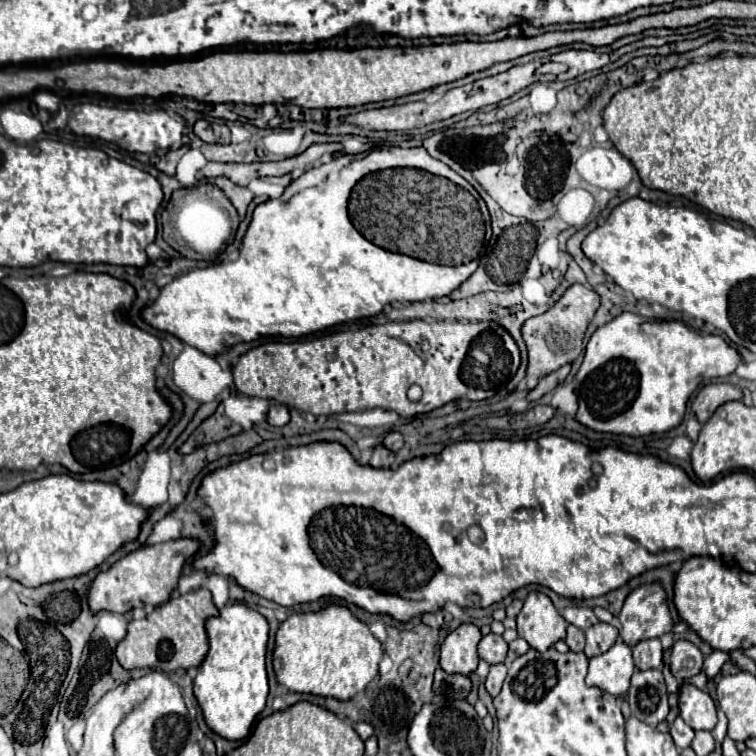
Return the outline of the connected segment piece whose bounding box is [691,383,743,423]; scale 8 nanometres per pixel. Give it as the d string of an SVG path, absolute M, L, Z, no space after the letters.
M711 383L711 385L705 385L697 393L691 409L697 415L699 423L707 423L709 417L715 413L715 409L719 405L729 403L729 401L739 401L741 397L743 397L743 393L735 385L729 385L729 383Z

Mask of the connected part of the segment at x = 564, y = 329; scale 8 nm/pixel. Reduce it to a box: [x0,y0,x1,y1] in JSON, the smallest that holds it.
[521,285,599,389]

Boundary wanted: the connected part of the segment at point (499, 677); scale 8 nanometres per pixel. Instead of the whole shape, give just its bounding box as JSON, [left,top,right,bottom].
[485,663,507,697]

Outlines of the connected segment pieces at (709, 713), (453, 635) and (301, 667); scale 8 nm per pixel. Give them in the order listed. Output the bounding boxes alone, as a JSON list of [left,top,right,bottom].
[[679,685,717,731],[441,623,481,675],[273,603,383,701]]

